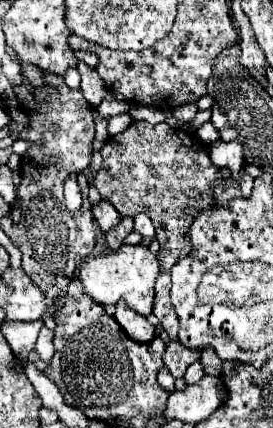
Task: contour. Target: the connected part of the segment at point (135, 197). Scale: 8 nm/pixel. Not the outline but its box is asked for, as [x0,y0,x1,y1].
[96,121,252,339]

